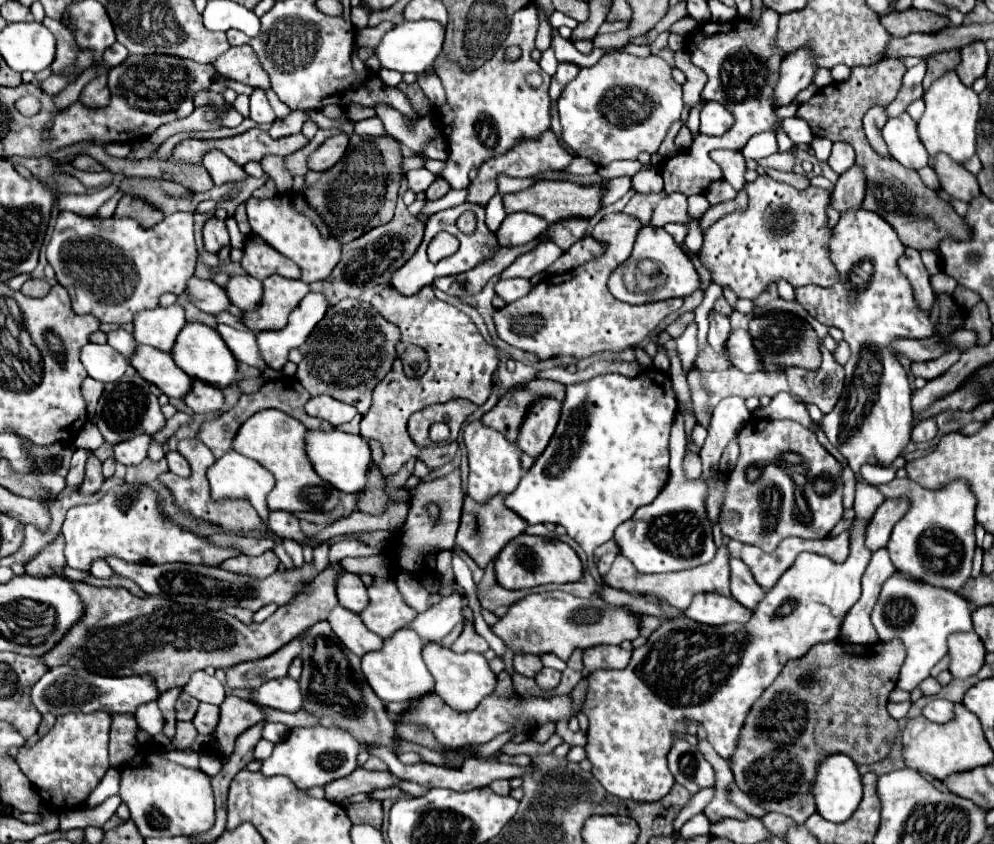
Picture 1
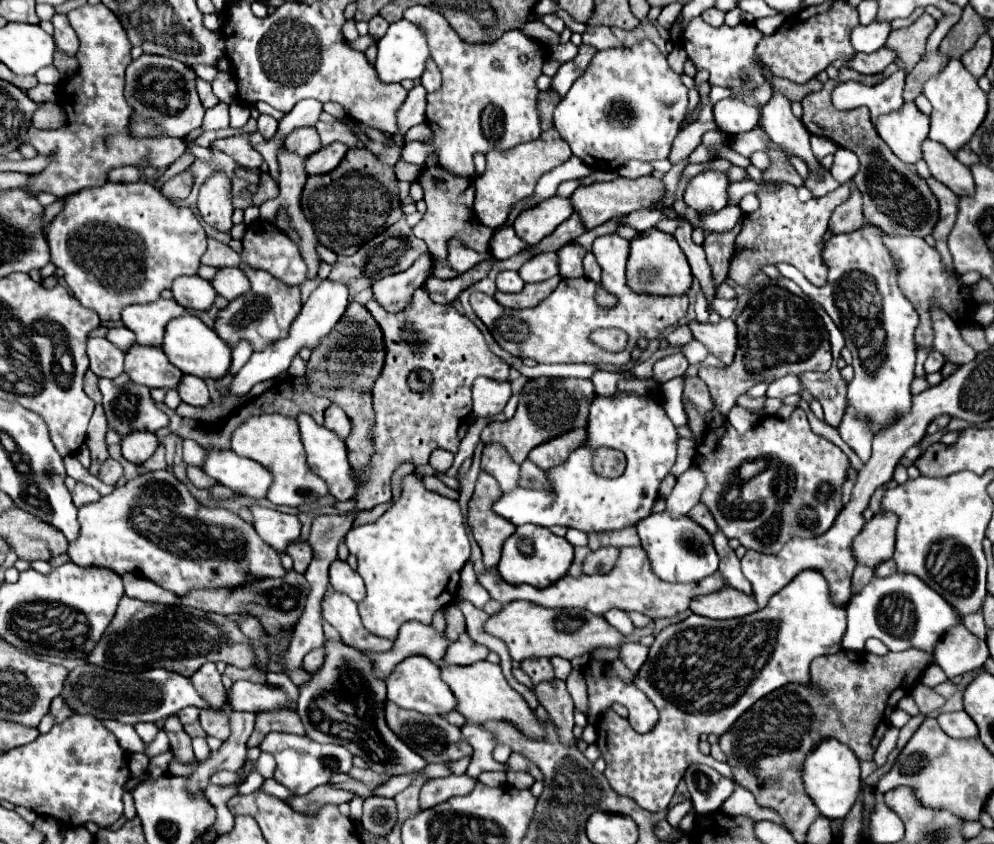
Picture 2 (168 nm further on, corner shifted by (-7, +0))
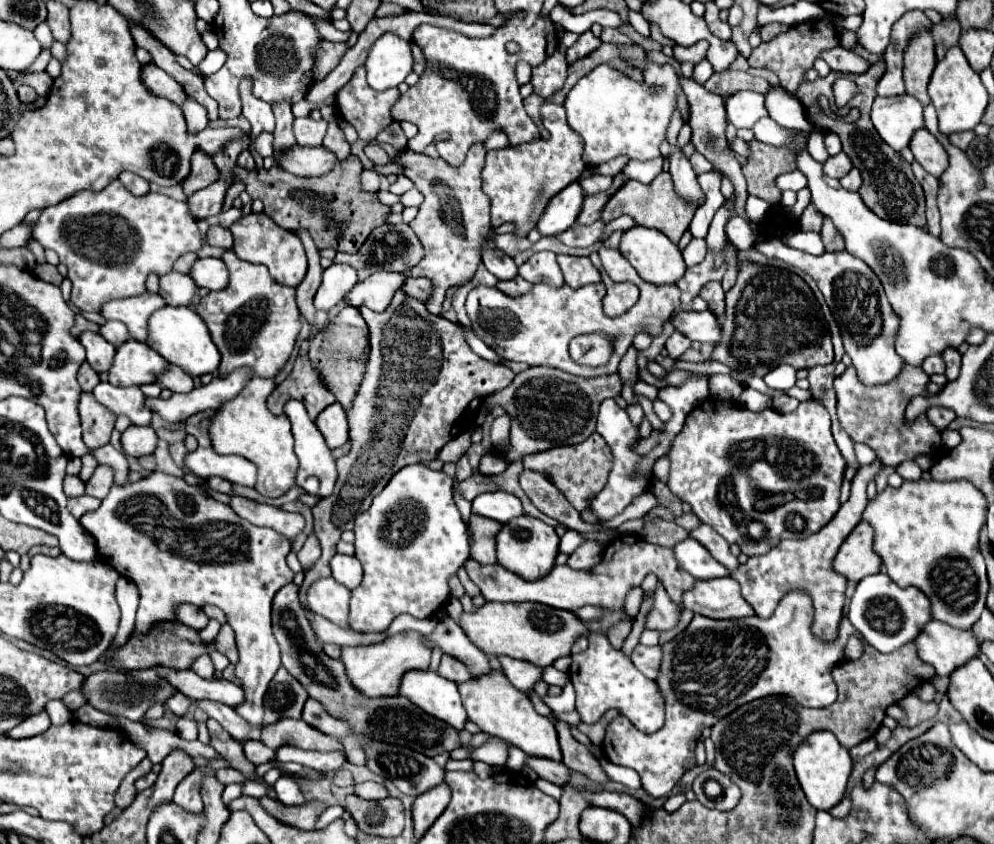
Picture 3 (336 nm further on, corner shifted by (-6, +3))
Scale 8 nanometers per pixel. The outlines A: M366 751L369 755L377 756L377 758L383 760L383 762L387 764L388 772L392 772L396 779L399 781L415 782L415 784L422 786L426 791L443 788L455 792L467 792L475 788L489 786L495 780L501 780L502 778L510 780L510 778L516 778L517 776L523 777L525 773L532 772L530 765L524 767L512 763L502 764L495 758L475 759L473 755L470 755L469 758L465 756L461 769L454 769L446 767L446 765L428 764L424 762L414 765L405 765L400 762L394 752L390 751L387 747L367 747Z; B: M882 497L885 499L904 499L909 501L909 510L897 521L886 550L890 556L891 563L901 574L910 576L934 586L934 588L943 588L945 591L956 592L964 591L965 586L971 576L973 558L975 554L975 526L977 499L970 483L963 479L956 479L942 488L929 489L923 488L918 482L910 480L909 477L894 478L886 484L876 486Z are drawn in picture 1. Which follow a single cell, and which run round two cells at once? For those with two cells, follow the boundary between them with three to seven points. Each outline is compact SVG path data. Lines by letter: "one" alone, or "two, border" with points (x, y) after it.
A: one
B: one

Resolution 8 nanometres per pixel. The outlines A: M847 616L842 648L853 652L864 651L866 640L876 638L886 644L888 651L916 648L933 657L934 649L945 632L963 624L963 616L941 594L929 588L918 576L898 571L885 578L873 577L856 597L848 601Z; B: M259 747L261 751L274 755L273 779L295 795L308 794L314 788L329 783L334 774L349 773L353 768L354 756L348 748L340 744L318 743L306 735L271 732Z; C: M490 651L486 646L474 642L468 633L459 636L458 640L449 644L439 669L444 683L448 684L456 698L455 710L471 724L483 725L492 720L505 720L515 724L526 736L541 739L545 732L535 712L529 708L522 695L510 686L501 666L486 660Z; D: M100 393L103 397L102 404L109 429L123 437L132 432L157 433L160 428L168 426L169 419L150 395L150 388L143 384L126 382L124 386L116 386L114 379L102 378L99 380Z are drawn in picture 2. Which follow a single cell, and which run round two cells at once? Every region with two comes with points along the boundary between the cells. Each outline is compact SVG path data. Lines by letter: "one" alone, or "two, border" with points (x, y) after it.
A: one
B: one
C: two, border (485, 660), (481, 659), (466, 666), (458, 666), (451, 663), (445, 665), (441, 663)
D: one

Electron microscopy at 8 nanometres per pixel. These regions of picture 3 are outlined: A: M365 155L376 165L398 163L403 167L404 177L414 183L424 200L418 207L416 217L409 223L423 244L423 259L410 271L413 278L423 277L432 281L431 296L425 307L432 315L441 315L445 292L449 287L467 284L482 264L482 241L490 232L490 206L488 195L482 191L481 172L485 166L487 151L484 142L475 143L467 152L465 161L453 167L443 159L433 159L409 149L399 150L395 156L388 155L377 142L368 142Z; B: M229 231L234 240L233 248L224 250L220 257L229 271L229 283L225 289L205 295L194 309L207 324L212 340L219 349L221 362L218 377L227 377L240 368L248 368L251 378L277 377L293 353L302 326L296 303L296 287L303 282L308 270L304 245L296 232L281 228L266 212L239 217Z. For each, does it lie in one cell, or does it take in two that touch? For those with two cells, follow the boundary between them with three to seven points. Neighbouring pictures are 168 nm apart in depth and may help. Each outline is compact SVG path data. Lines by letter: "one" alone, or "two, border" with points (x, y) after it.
A: one
B: two, border (232, 249), (242, 260), (262, 264), (275, 280), (295, 288)

